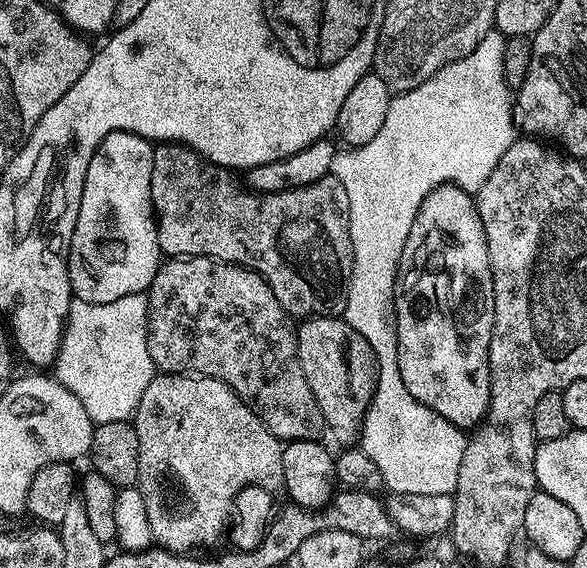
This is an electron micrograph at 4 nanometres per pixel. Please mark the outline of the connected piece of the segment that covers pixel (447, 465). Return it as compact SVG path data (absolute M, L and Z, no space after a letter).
M492 31L485 35L485 39L481 39L481 43L477 43L477 47L473 51L469 51L469 55L465 55L461 59L457 59L453 63L449 63L445 67L441 67L441 71L437 71L437 75L433 75L429 78L428 81L425 83L421 83L417 86L413 91L409 91L408 93L400 93L398 95L392 96L390 98L390 105L388 110L385 111L385 119L384 123L381 125L381 129L377 131L377 135L369 142L365 143L364 146L359 148L348 148L345 152L339 151L336 152L335 158L333 159L333 167L331 168L331 173L336 179L339 180L341 183L341 187L345 187L345 195L349 195L349 231L351 232L351 246L353 247L353 263L355 264L354 267L351 268L351 282L349 283L349 299L345 303L345 311L343 312L343 320L349 323L349 327L353 327L353 331L357 331L357 335L361 335L365 338L365 340L369 343L369 347L373 347L373 351L375 352L375 363L379 366L379 378L375 380L375 394L373 395L373 399L371 400L371 406L367 409L367 414L365 415L365 419L363 420L363 431L361 434L361 448L365 451L365 455L369 455L369 459L373 459L373 463L377 463L377 467L381 471L381 475L383 476L383 483L386 488L390 490L392 494L397 493L409 493L415 495L445 495L446 493L454 494L455 488L457 487L457 471L461 467L461 455L465 455L465 447L467 446L467 437L465 436L464 430L459 429L453 423L449 423L449 419L445 419L441 415L437 415L437 411L433 411L429 407L425 407L421 404L417 399L413 399L413 395L409 395L409 387L405 387L405 383L401 379L401 371L399 370L399 364L397 363L397 327L395 326L395 294L397 292L397 278L399 276L399 260L401 259L401 255L403 254L403 248L405 247L405 239L409 235L409 231L413 227L413 219L417 215L417 211L421 207L421 203L425 198L429 196L433 192L436 187L439 185L444 185L446 183L450 183L453 185L459 185L462 187L465 192L470 193L472 195L478 194L479 188L483 186L485 183L485 179L489 179L489 175L493 171L493 167L497 167L497 159L501 159L501 155L505 155L505 151L511 144L514 143L517 139L517 113L516 110L513 108L513 90L507 86L507 80L505 79L505 67L503 66L503 52L505 51L505 43L507 42L507 38L503 36L502 33L498 31Z

